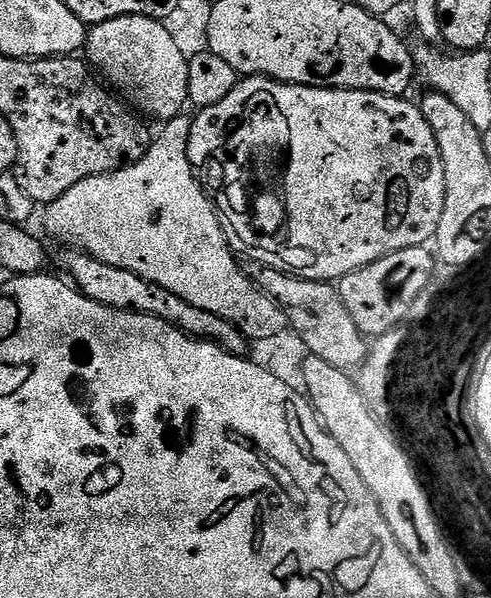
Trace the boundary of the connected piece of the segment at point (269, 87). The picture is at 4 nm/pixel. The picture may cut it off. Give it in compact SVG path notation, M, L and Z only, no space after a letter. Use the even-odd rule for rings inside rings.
M264 75L243 77L233 89L233 93L225 97L225 101L217 101L217 105L202 108L192 118L189 135L189 161L199 182L204 183L211 173L217 173L217 171L253 171L255 173L255 169L221 169L221 167L225 163L251 163L251 159L247 159L245 155L261 157L261 161L257 163L257 173L261 173L261 177L231 177L227 181L231 185L219 185L213 193L221 193L225 187L275 187L275 195L271 197L275 197L275 203L279 205L277 189L281 185L289 185L287 187L289 191L283 189L283 193L289 193L287 197L289 207L279 207L283 209L285 215L291 217L291 239L287 241L289 247L283 253L285 265L282 270L294 273L302 279L338 281L365 265L373 265L373 261L381 261L381 257L392 255L401 249L430 244L437 233L437 225L441 225L441 209L445 209L445 165L441 165L441 149L437 149L437 137L433 129L429 129L429 121L425 121L422 106L415 104L414 107L409 100L410 98L407 97L386 95L376 91L345 91L338 87L302 87L292 83L279 83L275 79L266 79ZM275 159L277 159L277 165L279 165L279 159L283 161L289 159L289 165L281 169L279 167L273 169Z

